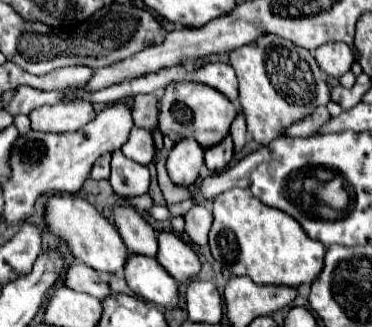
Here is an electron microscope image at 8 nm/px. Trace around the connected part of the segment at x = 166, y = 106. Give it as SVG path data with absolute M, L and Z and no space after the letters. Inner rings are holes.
M175 82L165 86L159 106L159 130L163 136L169 136L173 142L181 138L195 138L203 148L217 144L223 136L229 134L229 126L237 114L235 104L231 104L221 92L215 92L211 86L199 82Z

